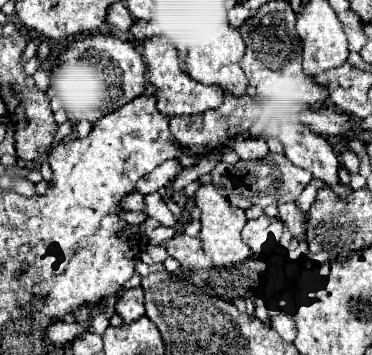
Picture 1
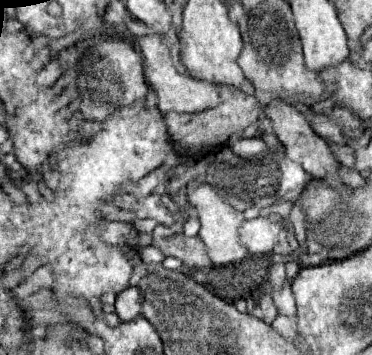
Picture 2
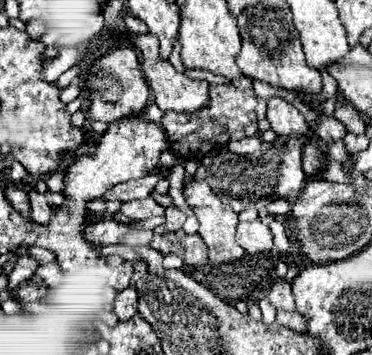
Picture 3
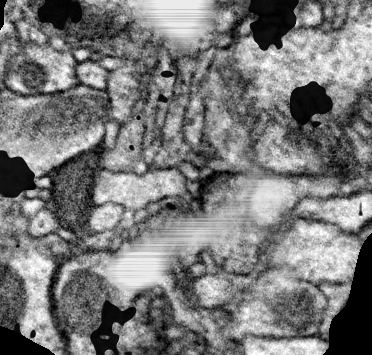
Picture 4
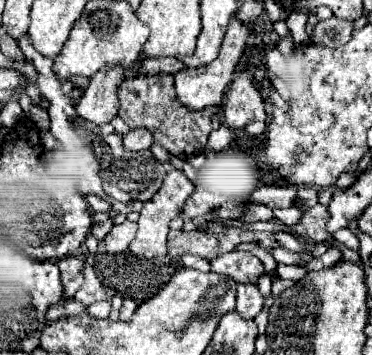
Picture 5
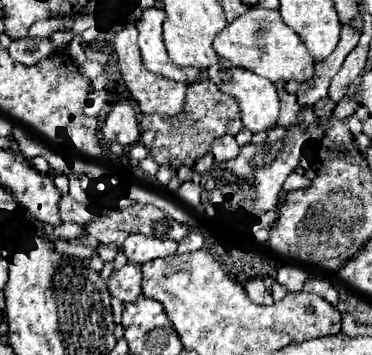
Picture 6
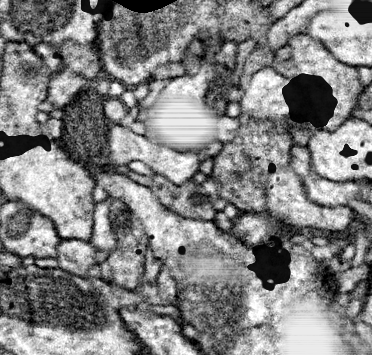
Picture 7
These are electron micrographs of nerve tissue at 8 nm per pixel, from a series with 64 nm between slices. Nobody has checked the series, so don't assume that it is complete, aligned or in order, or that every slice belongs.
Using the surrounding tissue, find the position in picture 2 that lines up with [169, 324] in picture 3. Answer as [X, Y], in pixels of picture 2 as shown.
[170, 324]

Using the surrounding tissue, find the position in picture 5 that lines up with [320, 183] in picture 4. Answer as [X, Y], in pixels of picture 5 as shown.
[232, 50]

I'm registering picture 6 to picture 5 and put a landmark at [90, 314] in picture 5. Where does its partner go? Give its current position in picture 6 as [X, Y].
[291, 298]

